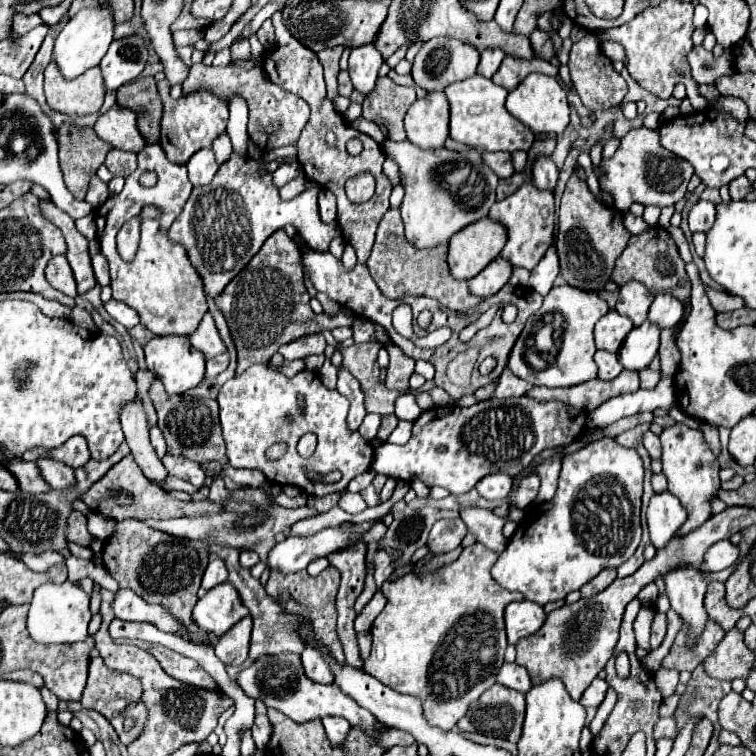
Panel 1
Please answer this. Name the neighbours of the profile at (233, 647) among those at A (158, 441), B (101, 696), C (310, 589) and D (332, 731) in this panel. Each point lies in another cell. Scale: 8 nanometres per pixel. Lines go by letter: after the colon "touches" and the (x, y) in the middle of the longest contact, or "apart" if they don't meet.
A: apart
B: apart
C: apart
D: apart

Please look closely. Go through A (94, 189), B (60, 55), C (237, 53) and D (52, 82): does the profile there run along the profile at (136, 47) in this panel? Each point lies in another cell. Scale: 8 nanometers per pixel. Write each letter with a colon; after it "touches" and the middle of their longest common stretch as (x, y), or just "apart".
A: apart
B: touches (106, 52)
C: apart
D: touches (102, 77)

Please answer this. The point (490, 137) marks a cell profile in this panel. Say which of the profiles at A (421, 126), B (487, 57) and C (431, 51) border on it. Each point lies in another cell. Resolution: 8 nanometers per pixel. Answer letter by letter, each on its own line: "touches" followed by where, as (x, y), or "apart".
A: touches (449, 112)
B: touches (483, 75)
C: touches (459, 81)

